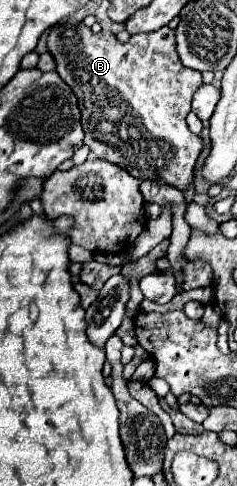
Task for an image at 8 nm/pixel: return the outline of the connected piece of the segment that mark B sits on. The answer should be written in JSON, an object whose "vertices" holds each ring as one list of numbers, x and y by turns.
{"vertices":[[66,20,66,22,58,22,56,26,52,26,54,30,48,34,48,52,54,56,56,60,56,72,60,74,60,78,72,88,72,92,76,94,78,98,78,104,80,104,80,112,82,112,82,128,84,128,84,144,102,160,108,160,112,164,118,164,122,168,126,168,134,178,138,180,164,180,172,186,176,186,178,190,184,190,188,184,192,184,194,180,194,164,196,164,196,158,202,150,202,138,192,134,186,126,186,114,190,112,190,102,192,102,192,96,194,92,202,86,202,74,200,72,194,72,190,68,184,68,178,60,178,54,176,54,176,40,174,40,174,30,164,26,156,32,148,32,148,34,134,34,130,38,130,42,122,44,116,40,116,36,108,30,102,30,98,34,94,34,90,28,86,28,82,22,74,22,74,20]]}

